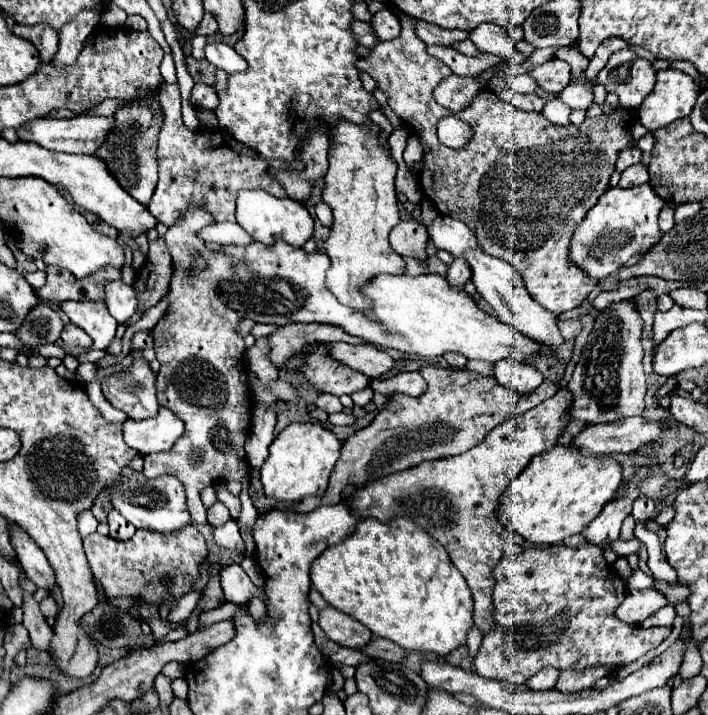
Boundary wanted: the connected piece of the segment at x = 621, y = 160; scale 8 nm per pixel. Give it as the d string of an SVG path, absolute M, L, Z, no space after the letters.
M629 147L629 149L623 149L623 153L617 157L617 163L615 163L617 171L623 171L623 169L627 169L629 165L637 163L637 161L639 161L639 157L641 157L641 151L639 151L637 147Z

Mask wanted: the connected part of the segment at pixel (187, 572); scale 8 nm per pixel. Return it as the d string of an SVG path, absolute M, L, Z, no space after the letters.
M183 527L169 535L139 529L127 543L91 533L83 539L83 547L95 581L103 587L107 599L127 597L135 603L161 607L171 595L171 609L177 607L177 601L185 593L193 591L193 585L201 573L201 563L207 557L207 543L195 527Z

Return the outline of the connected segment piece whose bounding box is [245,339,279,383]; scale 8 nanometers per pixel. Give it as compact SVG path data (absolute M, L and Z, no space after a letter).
M259 339L251 349L245 351L247 355L247 363L249 363L249 369L255 371L259 375L259 379L263 383L267 383L269 379L273 381L277 377L277 369L267 361L267 349L265 349L265 339Z

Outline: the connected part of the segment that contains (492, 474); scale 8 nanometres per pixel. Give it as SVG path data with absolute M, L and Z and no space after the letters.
M567 389L557 391L551 399L543 401L541 405L533 407L529 413L523 413L519 417L513 417L485 437L485 441L473 449L469 449L463 455L457 457L445 457L445 459L435 459L435 461L425 461L417 467L405 469L391 473L387 477L381 477L373 483L367 483L365 487L357 489L349 499L343 499L343 503L359 517L377 517L379 521L387 523L391 517L405 515L417 521L433 539L437 539L449 553L453 565L461 571L465 577L473 601L475 601L475 611L473 619L477 621L475 625L481 629L481 633L487 633L493 629L493 603L491 603L491 593L493 593L493 569L503 557L503 547L505 547L505 527L497 519L497 505L501 501L501 495L509 487L509 483L527 467L533 455L543 453L551 449L557 443L557 437L563 433L565 425L569 419L565 419L565 409L571 405L571 393Z

